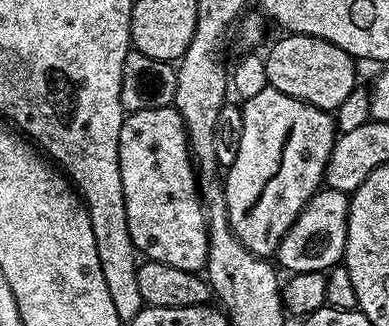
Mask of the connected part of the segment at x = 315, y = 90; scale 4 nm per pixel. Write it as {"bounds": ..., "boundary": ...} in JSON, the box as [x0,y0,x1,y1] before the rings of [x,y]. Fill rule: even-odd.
{"bounds":[264,33,359,111],"boundary":[[[298,33],[281,35],[281,38],[270,47],[269,53],[264,54],[264,59],[267,79],[272,88],[283,91],[283,95],[291,95],[291,99],[299,99],[303,103],[314,105],[316,109],[336,111],[339,103],[343,103],[343,99],[347,99],[347,95],[351,95],[351,91],[359,85],[357,81],[358,62],[350,53],[343,51],[343,47],[335,47],[335,43],[327,43],[323,39],[315,39]]]}

